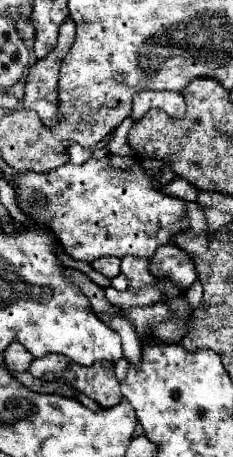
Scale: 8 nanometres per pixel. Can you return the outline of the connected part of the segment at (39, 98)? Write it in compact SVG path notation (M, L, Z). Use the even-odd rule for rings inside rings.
M66 20L60 26L58 44L56 48L40 58L36 64L30 66L28 78L26 78L23 104L38 113L46 126L56 124L54 114L54 102L56 102L56 84L58 84L58 72L64 56L68 54L72 42L74 42L76 26L72 20Z

